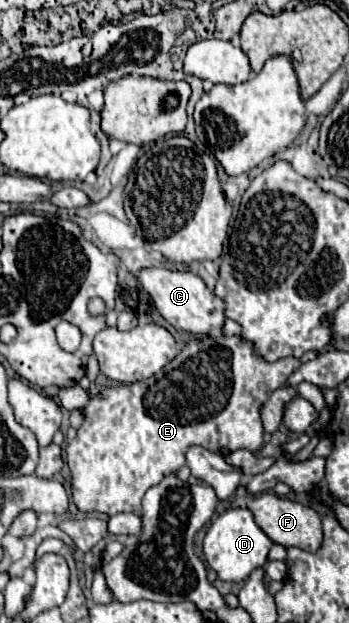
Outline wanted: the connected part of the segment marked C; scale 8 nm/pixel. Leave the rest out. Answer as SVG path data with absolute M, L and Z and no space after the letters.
M145 268L137 274L141 286L149 292L159 314L181 332L189 334L209 334L213 328L223 328L225 322L225 302L217 298L205 282L193 272L171 272L165 268Z

